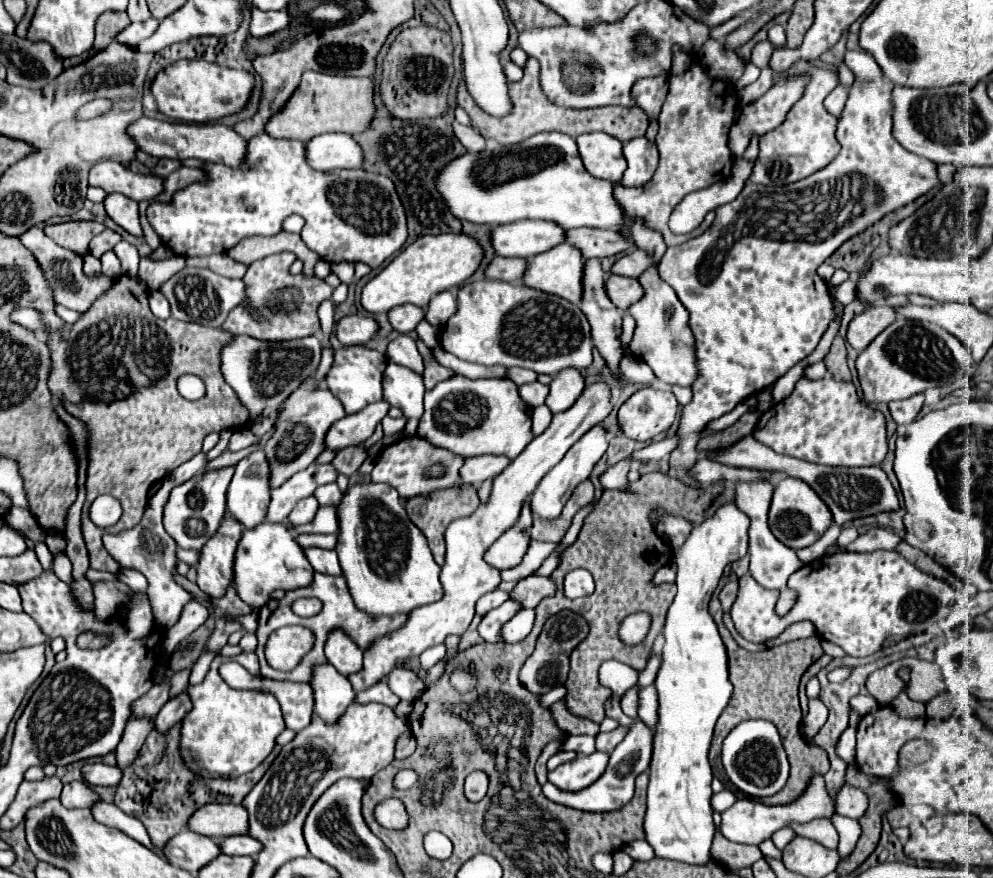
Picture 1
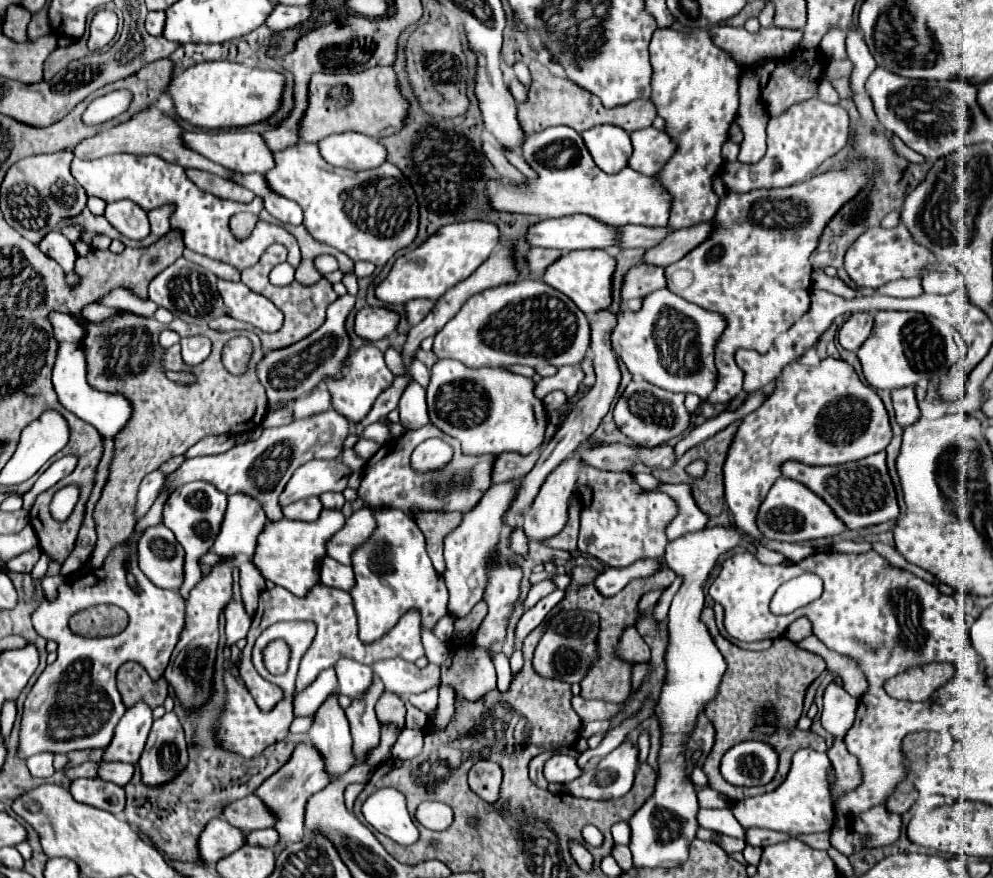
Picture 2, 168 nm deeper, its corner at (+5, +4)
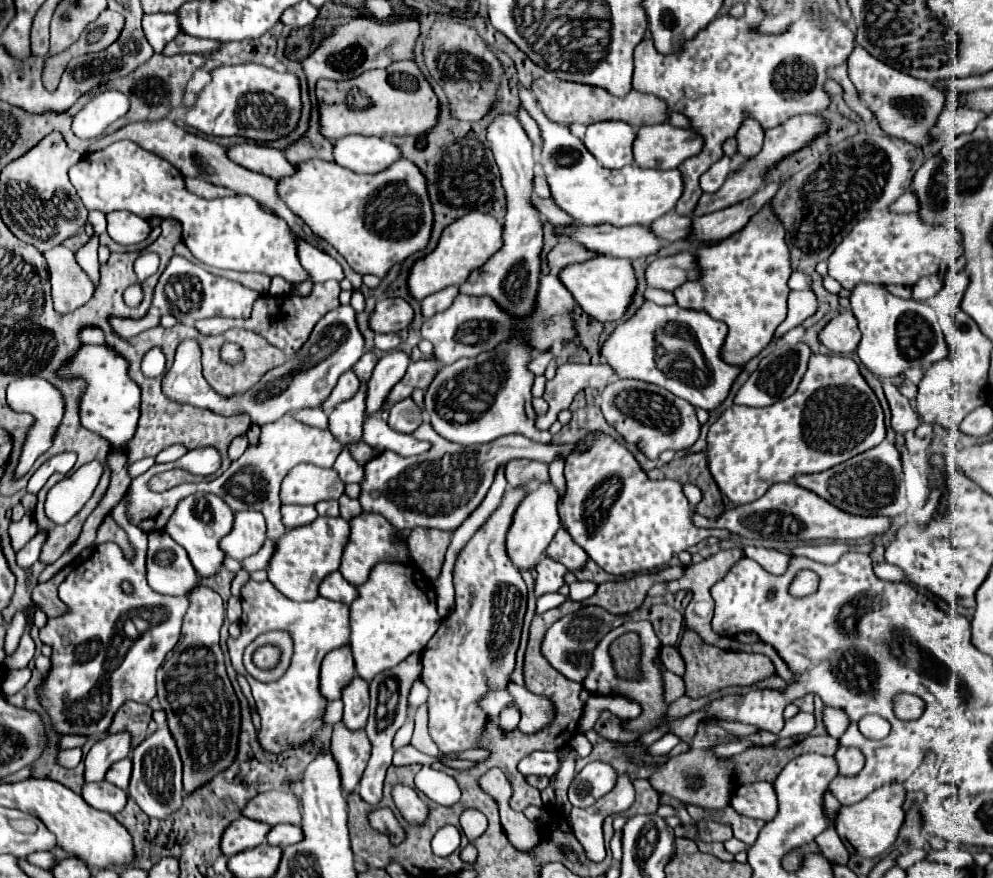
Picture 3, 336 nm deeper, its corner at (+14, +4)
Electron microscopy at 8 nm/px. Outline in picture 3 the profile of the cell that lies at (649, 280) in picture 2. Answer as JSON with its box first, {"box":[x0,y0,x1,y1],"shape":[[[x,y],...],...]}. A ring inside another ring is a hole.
{"box":[646,252,696,290],"shape":[[[680,252],[666,258],[656,258],[652,264],[648,264],[646,272],[646,284],[660,290],[674,290],[680,284],[684,284],[690,278],[696,278],[696,262],[694,254]]]}

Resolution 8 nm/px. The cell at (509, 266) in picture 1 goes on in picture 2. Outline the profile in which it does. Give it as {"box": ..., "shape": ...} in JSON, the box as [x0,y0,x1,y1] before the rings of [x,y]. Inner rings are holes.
{"box":[527,248,561,276],"shape":[[[531,248],[527,254],[529,268],[535,276],[541,276],[555,260],[561,258],[559,250],[549,250],[549,248]]]}

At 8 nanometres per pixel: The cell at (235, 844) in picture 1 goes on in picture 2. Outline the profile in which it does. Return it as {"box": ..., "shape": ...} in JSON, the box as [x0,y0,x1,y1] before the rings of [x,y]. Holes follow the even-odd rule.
{"box":[247,828,279,848],"shape":[[[265,828],[265,830],[255,830],[251,832],[251,840],[247,844],[257,844],[265,848],[273,848],[279,844],[279,832],[275,828]]]}

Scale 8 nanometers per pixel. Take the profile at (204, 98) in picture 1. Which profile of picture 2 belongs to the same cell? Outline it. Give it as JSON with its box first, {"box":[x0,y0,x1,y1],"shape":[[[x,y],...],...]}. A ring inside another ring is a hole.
{"box":[169,62,285,130],"shape":[[[203,62],[175,74],[169,84],[169,96],[177,106],[177,116],[203,130],[245,128],[269,120],[283,102],[285,76],[275,70],[247,68],[237,62]]]}

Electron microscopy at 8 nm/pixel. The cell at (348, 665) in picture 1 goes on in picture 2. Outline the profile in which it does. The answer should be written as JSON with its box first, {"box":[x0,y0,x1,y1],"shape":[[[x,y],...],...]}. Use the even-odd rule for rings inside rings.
{"box":[335,660,373,700],"shape":[[[339,660],[335,668],[339,678],[339,692],[351,700],[361,700],[373,682],[373,670],[369,666],[355,664],[353,660]]]}

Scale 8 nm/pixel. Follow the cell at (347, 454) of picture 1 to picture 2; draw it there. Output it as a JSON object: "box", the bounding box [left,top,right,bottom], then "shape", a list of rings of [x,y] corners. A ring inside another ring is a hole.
{"box":[355,438,379,460],"shape":[[[361,438],[361,440],[355,444],[355,452],[357,452],[359,456],[363,456],[365,460],[369,460],[377,450],[379,450],[379,444],[377,444],[377,442],[369,442],[369,440],[365,440],[365,438]]]}

